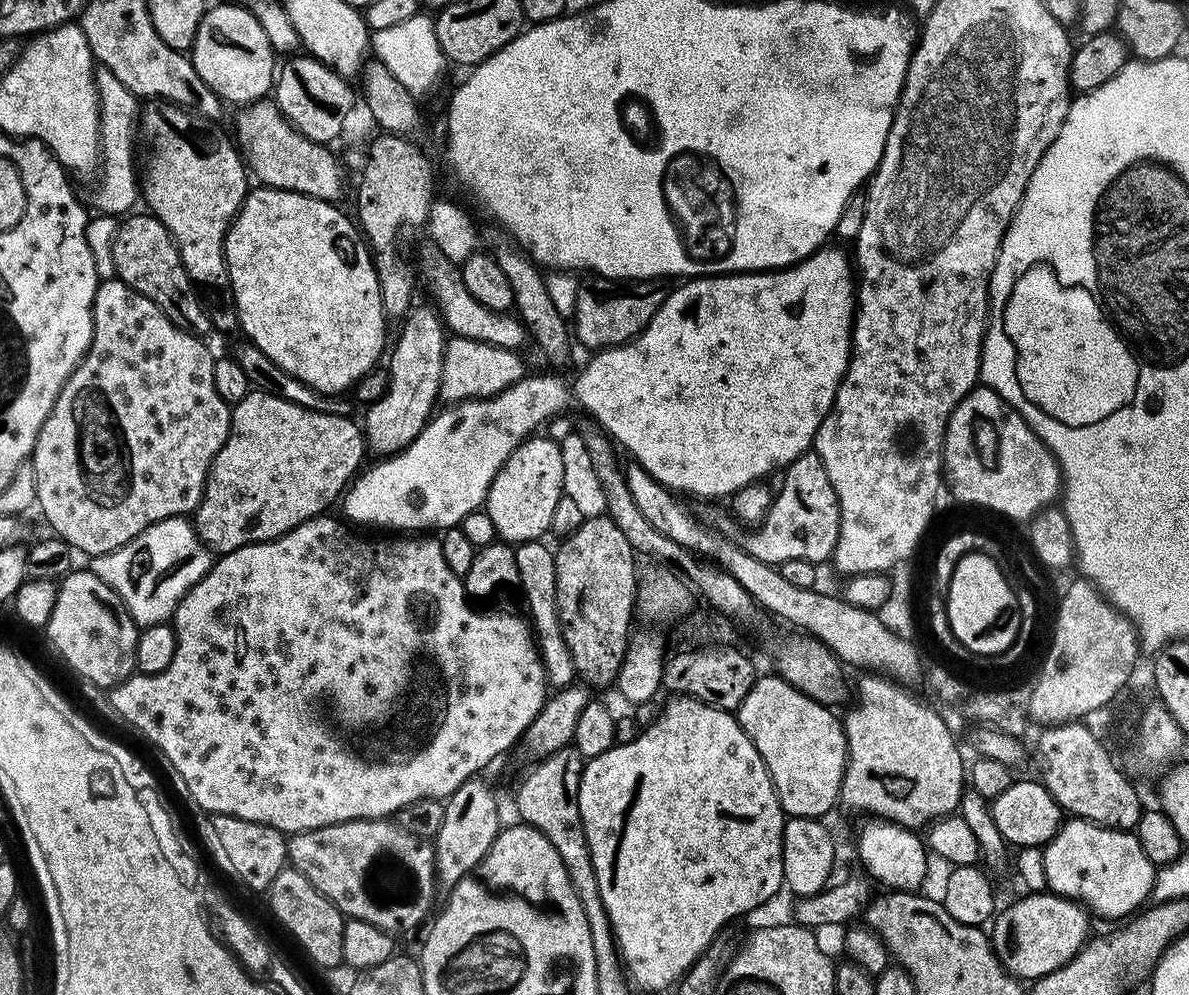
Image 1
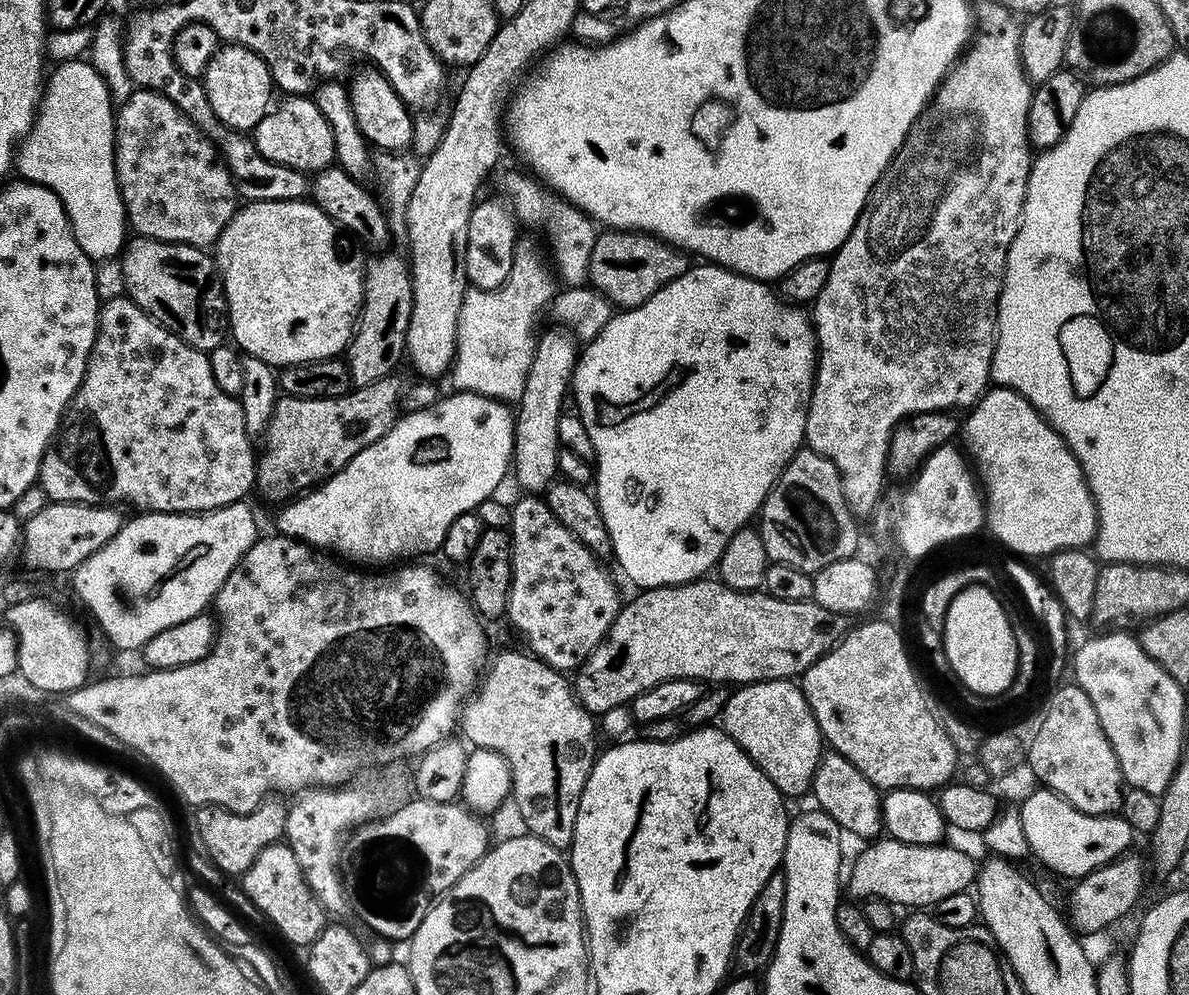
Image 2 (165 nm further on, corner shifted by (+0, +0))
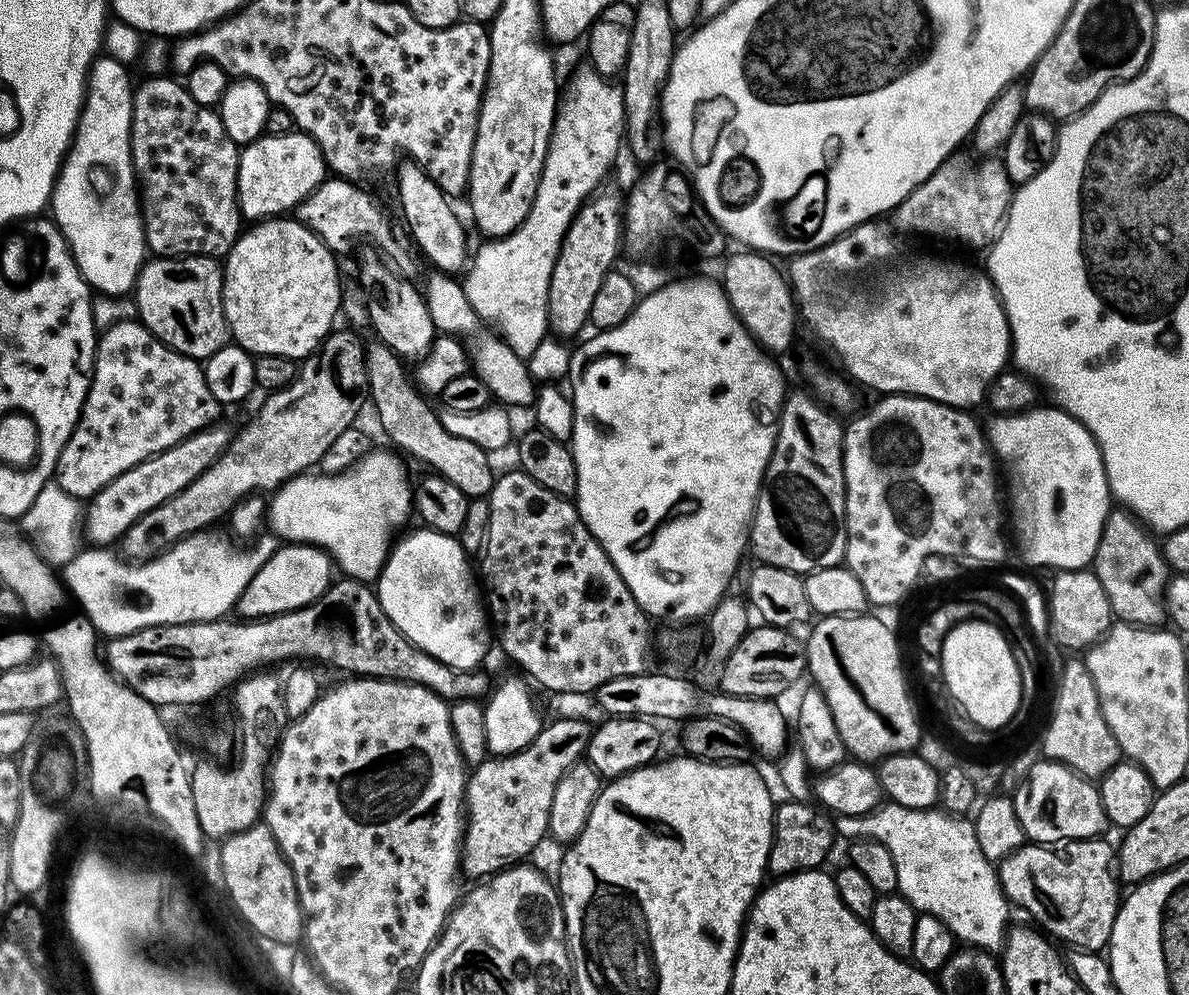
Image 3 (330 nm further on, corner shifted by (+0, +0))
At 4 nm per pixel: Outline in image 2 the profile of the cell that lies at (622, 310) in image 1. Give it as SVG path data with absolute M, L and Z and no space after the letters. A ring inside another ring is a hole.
M604 230L597 235L590 254L588 280L617 309L637 308L663 284L669 284L690 267L689 253L647 232Z

